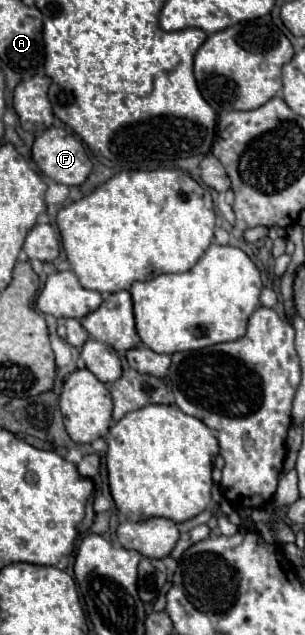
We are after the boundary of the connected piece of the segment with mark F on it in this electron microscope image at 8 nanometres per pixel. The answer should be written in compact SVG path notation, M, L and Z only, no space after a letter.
M48 128L40 134L32 144L32 160L41 174L64 186L80 186L92 170L84 144L64 128Z

